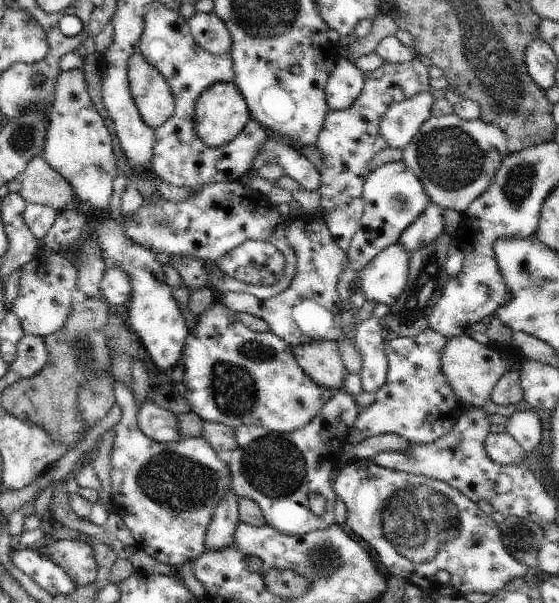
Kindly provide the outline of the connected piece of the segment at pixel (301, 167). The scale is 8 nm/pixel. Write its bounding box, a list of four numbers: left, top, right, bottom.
[251,137,321,191]

